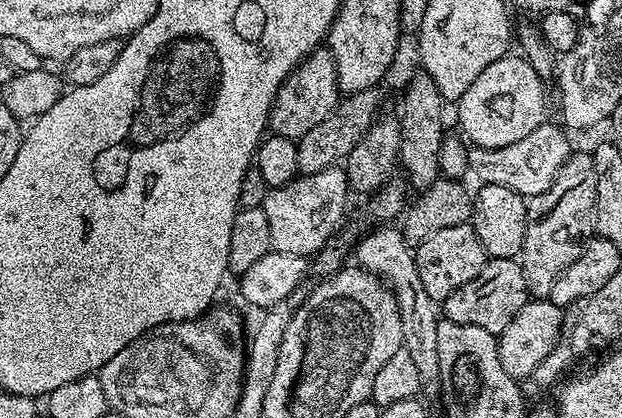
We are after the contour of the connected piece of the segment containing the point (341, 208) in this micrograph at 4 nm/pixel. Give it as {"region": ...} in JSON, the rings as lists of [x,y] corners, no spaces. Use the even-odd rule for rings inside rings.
{"region":[[[334,166],[319,170],[319,174],[302,175],[287,186],[271,188],[265,196],[264,209],[271,226],[272,251],[316,257],[330,243],[337,223],[345,216],[345,203],[351,197],[349,179],[345,169]]]}

